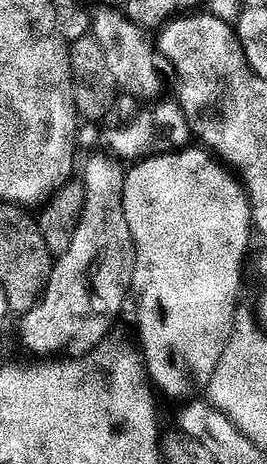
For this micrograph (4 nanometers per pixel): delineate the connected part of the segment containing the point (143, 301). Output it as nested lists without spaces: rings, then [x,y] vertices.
[[[152,157],[149,163],[135,168],[130,179],[130,210],[134,237],[136,238],[136,280],[134,282],[135,294],[140,294],[140,340],[142,341],[142,361],[146,369],[149,388],[157,395],[172,413],[179,413],[191,404],[200,401],[202,385],[206,385],[206,377],[214,369],[218,361],[218,353],[222,353],[222,345],[226,341],[228,327],[232,323],[234,304],[232,298],[238,288],[238,264],[242,250],[240,243],[240,215],[242,219],[242,203],[234,190],[233,184],[223,174],[220,175],[212,167],[204,167],[203,158],[200,157]]]

